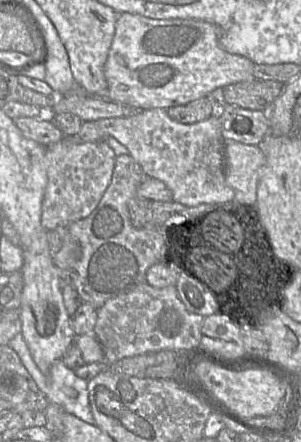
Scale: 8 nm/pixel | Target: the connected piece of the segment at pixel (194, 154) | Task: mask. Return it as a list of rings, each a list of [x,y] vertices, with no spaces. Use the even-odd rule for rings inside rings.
[[[153,108],[94,123],[102,138],[113,137],[128,149],[147,177],[162,181],[172,191],[174,202],[197,206],[234,201],[235,192],[225,178],[225,138],[219,118],[211,116],[194,124],[182,124],[171,119],[167,110]]]

